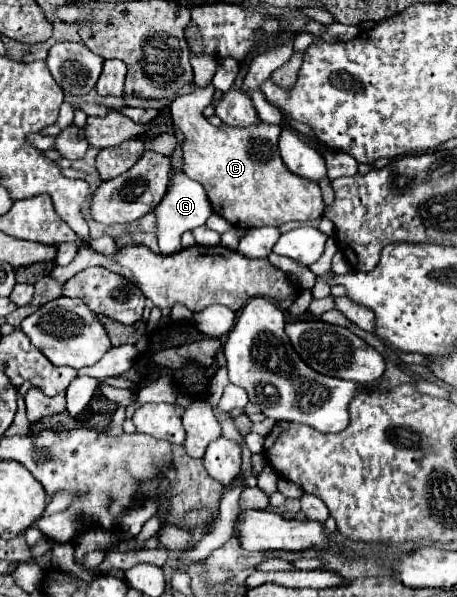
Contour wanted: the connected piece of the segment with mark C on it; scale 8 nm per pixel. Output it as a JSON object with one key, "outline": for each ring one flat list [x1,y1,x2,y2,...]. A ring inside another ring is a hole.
{"outline":[[195,84,191,86,193,86,191,94,179,96,172,102,171,120,173,120,173,126,183,134,183,172,205,188,213,210,219,216,225,216,225,220,229,220,237,228,281,226,283,222,289,222,289,220,305,222,305,220,319,218,325,210,319,184,291,174,287,166,283,164,283,160,279,158,277,140,279,140,281,128,273,124,265,124,265,122,259,122,247,128,231,128,227,124,211,126,202,112,205,106,211,104,213,90,211,86,207,88,197,88]]}

